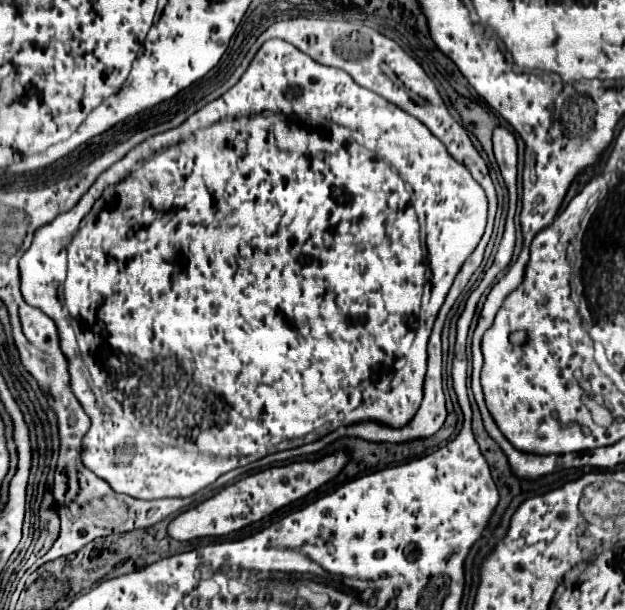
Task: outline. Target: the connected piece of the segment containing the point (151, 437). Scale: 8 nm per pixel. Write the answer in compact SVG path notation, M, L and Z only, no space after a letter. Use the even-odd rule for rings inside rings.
M294 18L294 20L288 20L288 22L276 22L276 24L272 24L272 26L270 26L270 28L268 28L268 30L266 30L266 32L264 32L264 34L262 34L262 36L259 36L259 37L258 37L258 39L257 39L257 40L256 40L256 42L255 42L255 43L254 43L254 44L253 44L253 45L252 45L252 46L251 46L251 48L250 48L250 49L249 49L249 51L248 51L248 52L247 52L247 54L246 54L246 56L245 56L245 58L244 58L244 59L243 59L243 61L242 61L242 63L241 63L241 64L240 64L240 66L239 66L239 67L238 67L238 68L237 68L237 69L236 69L236 70L235 70L235 72L234 72L234 73L233 73L233 74L236 74L236 76L238 76L238 80L236 80L236 83L237 83L237 82L238 82L238 84L234 84L234 86L230 86L230 88L228 88L228 92L226 92L226 94L222 94L222 96L220 96L220 98L216 98L216 100L212 100L212 102L208 102L208 104L206 104L206 106L204 106L204 108L200 108L200 110L198 110L198 112L194 112L194 114L192 114L192 116L190 116L190 118L188 118L188 120L186 120L186 122L184 122L184 124L180 124L180 126L178 126L178 128L172 128L172 130L168 130L168 132L162 132L162 134L156 134L156 136L150 136L150 138L146 138L146 140L144 140L144 142L142 142L142 144L138 144L138 146L136 146L136 148L132 148L132 150L130 150L130 152L128 152L128 154L126 154L126 156L124 156L124 158L122 158L122 160L120 160L120 162L116 162L116 164L114 164L114 166L112 166L112 168L108 168L108 170L106 170L106 172L104 172L104 174L102 174L102 176L100 176L100 178L98 178L98 180L96 180L96 182L94 182L94 184L92 184L92 188L90 188L90 190L88 190L88 192L86 192L86 194L84 194L84 196L82 196L82 198L80 198L80 202L78 202L78 204L76 204L76 206L74 206L74 208L72 208L72 210L68 210L68 212L64 212L64 214L58 214L58 216L56 216L56 218L54 218L54 220L52 220L52 222L50 222L50 224L46 224L46 226L44 226L44 228L40 228L40 230L38 230L38 232L36 232L36 236L34 236L34 242L32 242L32 246L30 246L30 248L28 248L28 250L26 250L26 254L24 254L24 256L22 256L22 260L20 260L20 274L22 274L22 296L26 296L26 302L30 302L30 306L36 306L36 308L40 308L40 310L42 310L42 312L46 312L46 314L48 314L48 316L50 316L50 318L54 318L54 322L56 322L56 326L58 326L58 334L60 334L60 346L62 346L62 352L64 352L64 354L66 354L66 358L68 358L68 364L70 364L70 382L72 382L72 392L74 392L74 394L76 394L76 398L78 398L78 400L80 400L80 404L82 404L82 408L84 408L84 410L86 410L86 414L88 414L88 416L90 416L90 420L92 420L92 426L90 426L90 430L88 430L88 434L86 434L86 438L84 438L84 452L82 452L82 462L84 462L84 464L86 464L86 466L88 466L88 468L90 468L90 470L92 470L92 472L94 472L94 474L96 474L96 476L100 476L100 478L104 478L104 480L106 480L106 482L110 482L110 486L112 486L112 488L114 488L114 490L116 490L116 492L120 492L120 494L132 494L132 496L134 496L134 498L144 498L144 500L154 500L154 498L164 498L164 496L174 496L174 498L184 498L184 496L192 496L192 494L196 494L196 492L198 492L198 490L202 490L202 488L206 488L206 486L208 486L208 484L212 484L212 482L214 482L214 480L216 480L216 478L218 478L218 476L222 476L222 474L224 474L224 472L228 472L228 470L232 470L232 468L238 468L238 466L246 466L246 464L250 464L250 462L256 462L256 460L260 460L260 458L264 458L264 456L266 456L266 454L270 454L270 453L274 453L274 452L275 452L275 451L283 451L283 450L287 450L287 449L292 449L292 448L296 448L296 447L300 447L300 446L302 446L302 444L306 444L306 442L310 442L310 440L316 440L316 438L320 438L320 436L322 436L322 434L326 434L326 432L328 432L328 430L334 430L334 428L338 428L338 426L348 426L348 424L350 424L350 422L358 422L358 420L364 420L364 418L374 418L374 420L378 420L378 422L384 422L384 424L390 424L390 426L394 426L394 428L400 428L400 426L404 426L404 424L406 424L406 422L408 422L408 420L410 420L410 418L412 418L412 416L414 416L414 414L416 414L416 410L418 410L418 406L420 406L420 402L422 402L422 382L424 382L424 372L426 372L426 344L428 344L428 340L429 340L429 336L430 336L430 334L431 334L431 331L432 331L432 328L433 328L433 325L434 325L434 318L436 318L436 316L437 316L437 314L438 314L438 312L439 312L439 311L440 311L440 308L441 308L441 307L442 307L442 305L443 305L443 303L444 303L444 300L445 300L445 297L446 297L446 295L447 295L447 293L448 293L448 290L450 290L450 286L452 286L452 282L454 282L454 278L456 278L456 274L458 274L458 272L460 272L460 268L462 268L462 264L464 264L464 262L466 262L466 258L468 258L468 256L470 256L470 254L472 254L472 252L474 252L474 248L476 248L476 246L478 246L478 242L480 242L480 238L482 238L482 234L484 234L484 228L486 228L486 218L488 218L488 202L486 202L486 194L484 194L484 190L482 190L482 186L480 186L480 184L478 184L478 182L476 182L476 180L474 180L474 178L472 178L472 174L470 174L470 172L468 172L468 170L466 170L466 168L464 168L464 166L462 166L462 164L458 164L458 162L456 162L456 160L454 160L454 158L452 158L452 156L450 156L450 154L448 154L448 150L446 150L446 146L444 146L444 144L442 144L442 142L440 142L440 140L438 140L438 138L436 138L436 136L434 136L434 134L432 134L432 132L430 132L430 130L428 130L428 128L426 128L426 126L424 126L424 124L422 124L422 122L420 122L420 120L416 120L416 118L414 118L414 116L416 116L416 114L418 114L418 110L414 110L414 106L418 106L418 102L414 102L414 98L410 98L410 90L406 90L406 82L402 82L402 78L406 78L406 58L412 58L412 56L410 56L410 54L406 54L406 52L404 52L404 50L402 50L402 48L400 48L400 46L398 46L398 44L396 44L396 42L394 42L394 40L390 40L390 38L386 38L386 42L390 42L390 50L386 50L386 54L382 54L382 50L378 50L378 32L376 32L376 30L372 30L372 28L368 28L368 26L364 26L364 24L358 24L358 22L352 22L352 24L350 24L350 22L344 22L344 24L328 24L328 22L324 22L324 20L318 20L318 18ZM84 218L86 218L86 224L84 224L84 226L82 226L82 228L80 228L80 230L78 230L78 226L80 226L80 222L82 222L82 220L84 220ZM58 283L59 283L59 284L60 284L60 283L62 283L62 284L63 284L63 285L64 285L64 300L66 300L66 304L62 304L62 300L60 300L60 298L58 298ZM80 350L82 350L82 352L84 352L84 354L86 354L86 352L90 352L90 354L92 354L92 358L94 358L94 362L96 362L96 364L98 364L98 366L100 366L100 368L102 368L102 372L104 372L104 374L106 374L106 384L108 384L108 386L110 386L110 388L112 388L112 390L128 390L128 374L132 374L132 372L134 372L134 382L132 382L132 378L130 378L130 390L128 390L128 392L124 392L124 406L122 406L122 402L118 402L118 400L116 400L116 402L114 402L114 404L112 404L112 410L110 410L110 408L108 408L108 404L106 404L106 400L104 400L104 396L102 396L102 390L100 390L100 388L98 388L98 396L96 396L96 388L94 388L94 386L92 386L92 376L90 376L90 372L88 372L88 368L86 368L86 364L84 364L84 360L82 360L82 356L80 356ZM124 360L134 360L134 368L128 368L128 370L126 370L126 362L124 362Z

